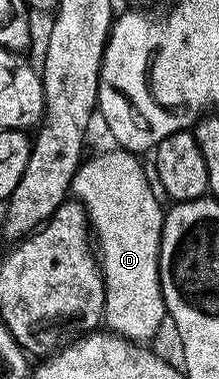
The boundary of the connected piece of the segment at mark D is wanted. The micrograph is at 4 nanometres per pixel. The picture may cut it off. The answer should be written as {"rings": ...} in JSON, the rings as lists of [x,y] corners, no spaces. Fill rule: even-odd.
{"rings":[[[112,149],[90,162],[82,161],[73,177],[71,194],[89,214],[89,225],[95,235],[101,275],[105,278],[104,325],[131,342],[145,344],[160,332],[161,321],[164,323],[167,318],[161,274],[157,270],[165,210],[154,183],[151,178],[149,183],[137,159],[140,157],[128,150]]]}

